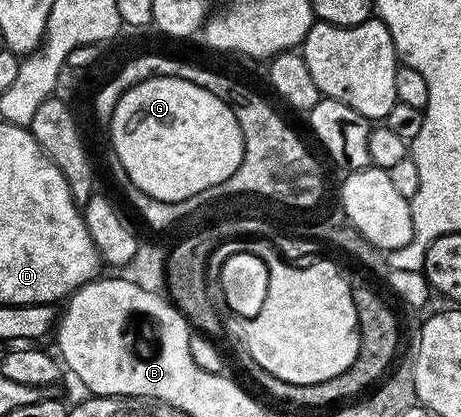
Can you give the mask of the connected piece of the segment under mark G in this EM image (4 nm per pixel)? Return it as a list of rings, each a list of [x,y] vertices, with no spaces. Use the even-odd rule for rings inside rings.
[[[170,72],[164,76],[149,78],[132,88],[128,88],[128,92],[124,92],[124,96],[120,96],[120,100],[112,112],[108,129],[110,129],[110,146],[114,149],[114,154],[118,157],[123,172],[126,173],[127,179],[125,181],[131,186],[140,188],[140,192],[144,192],[148,197],[154,198],[158,202],[188,200],[197,194],[210,192],[213,186],[214,189],[221,187],[222,182],[231,178],[236,172],[236,168],[240,168],[240,160],[244,156],[244,140],[240,132],[240,124],[236,124],[236,116],[232,116],[232,108],[228,108],[228,104],[224,104],[224,100],[220,100],[220,96],[212,96],[212,92],[208,92],[208,88],[200,88],[200,84],[192,84],[181,76],[174,75],[173,78],[173,73]]]

